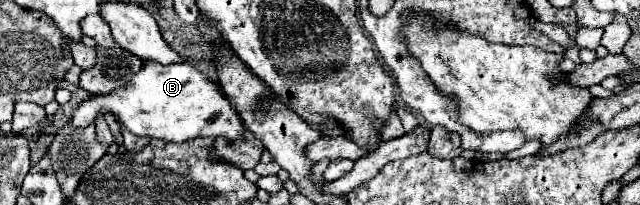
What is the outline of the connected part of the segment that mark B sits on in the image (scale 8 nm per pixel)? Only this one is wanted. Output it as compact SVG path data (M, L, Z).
M146 64L124 88L108 94L108 96L96 96L80 104L80 108L74 112L72 124L74 128L84 128L90 122L94 122L98 110L106 112L110 110L114 116L118 116L126 128L138 136L150 136L150 138L162 138L168 142L184 142L196 136L222 136L228 142L236 142L244 136L246 128L240 120L240 114L232 108L226 94L208 80L198 68L190 64Z

